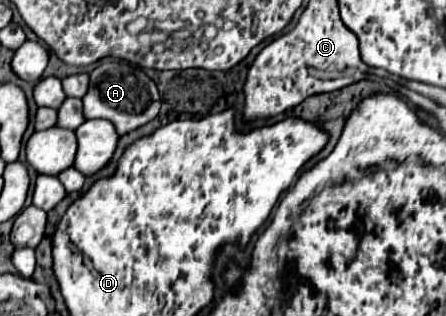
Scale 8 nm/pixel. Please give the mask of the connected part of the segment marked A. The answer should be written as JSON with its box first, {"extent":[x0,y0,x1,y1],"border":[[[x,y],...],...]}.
{"extent":[82,60,160,136],"border":[[[120,60],[102,62],[90,74],[90,88],[82,98],[82,102],[84,102],[84,116],[88,120],[92,118],[110,120],[116,126],[120,136],[154,120],[160,110],[160,96],[158,96],[156,84],[138,66],[132,66]]]}

